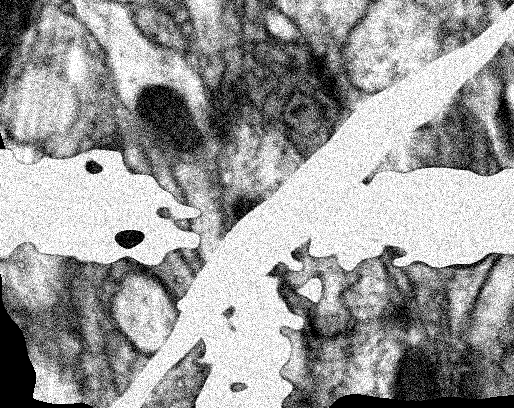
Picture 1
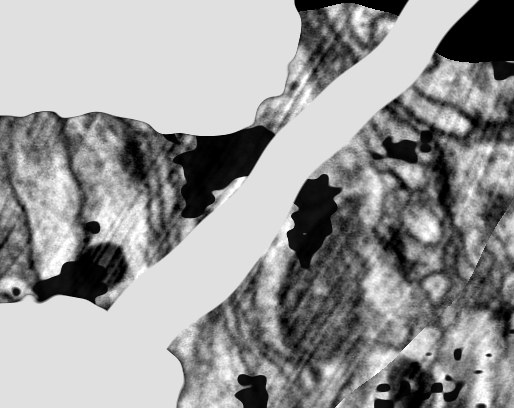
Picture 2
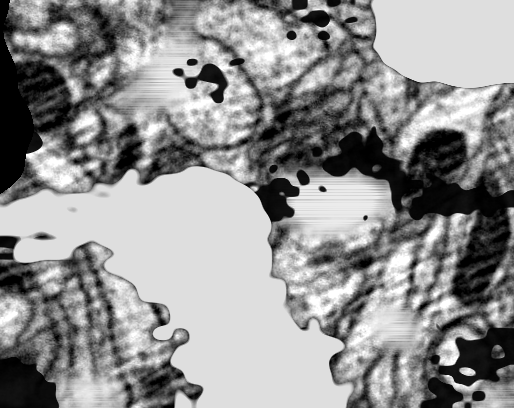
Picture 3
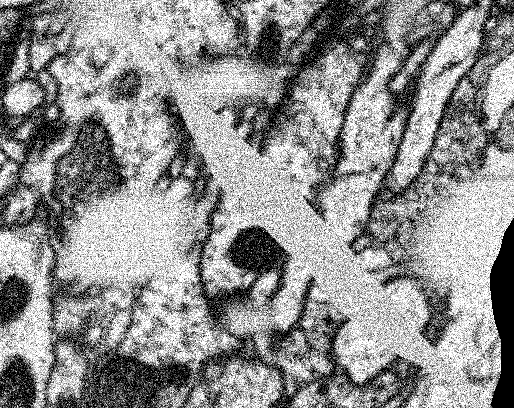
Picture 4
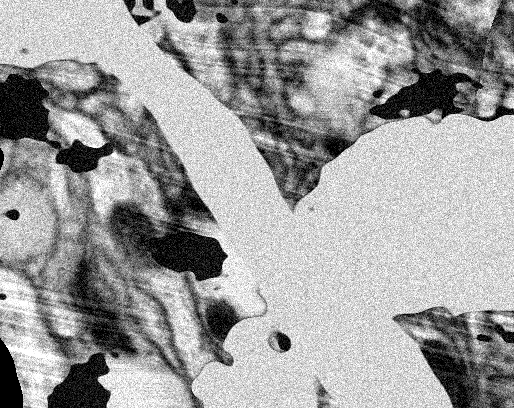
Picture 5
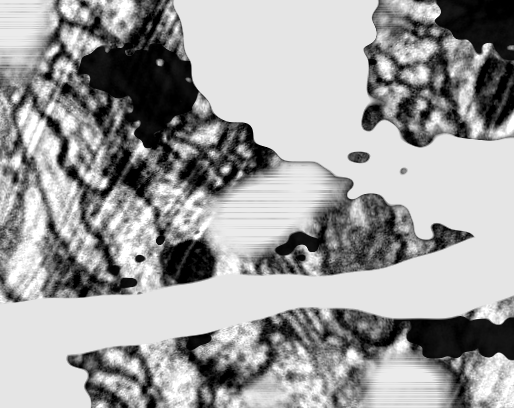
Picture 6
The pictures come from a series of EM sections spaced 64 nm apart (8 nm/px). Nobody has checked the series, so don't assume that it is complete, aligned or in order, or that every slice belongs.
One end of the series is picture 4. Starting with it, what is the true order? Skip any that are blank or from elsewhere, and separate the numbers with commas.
4, 2, 6, 5, 1, 3

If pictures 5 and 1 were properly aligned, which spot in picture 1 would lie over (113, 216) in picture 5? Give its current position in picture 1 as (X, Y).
(142, 101)

